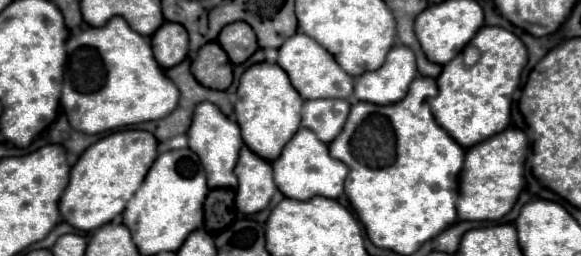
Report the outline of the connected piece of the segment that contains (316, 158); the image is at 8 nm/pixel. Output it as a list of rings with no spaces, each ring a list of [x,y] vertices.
[[[299,128],[297,134],[291,138],[291,142],[283,148],[281,156],[271,162],[273,166],[273,178],[277,188],[287,198],[295,200],[311,200],[313,196],[325,196],[325,198],[339,198],[343,192],[345,176],[349,174],[349,168],[329,156],[327,144],[323,144],[311,130]]]

